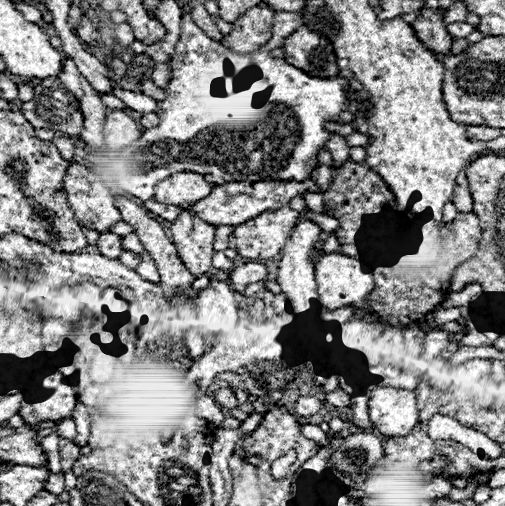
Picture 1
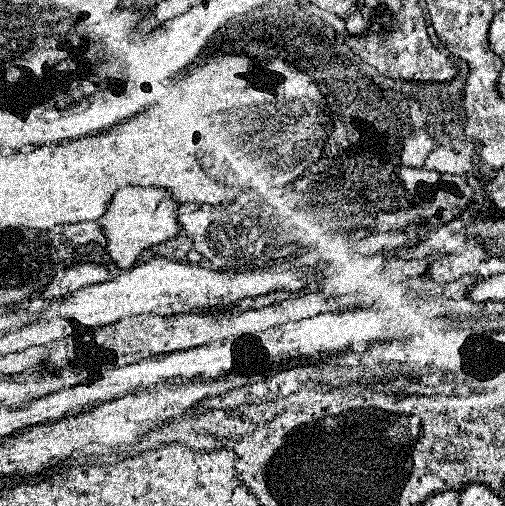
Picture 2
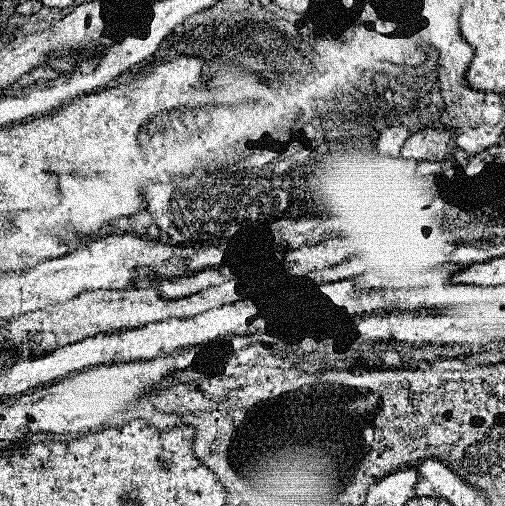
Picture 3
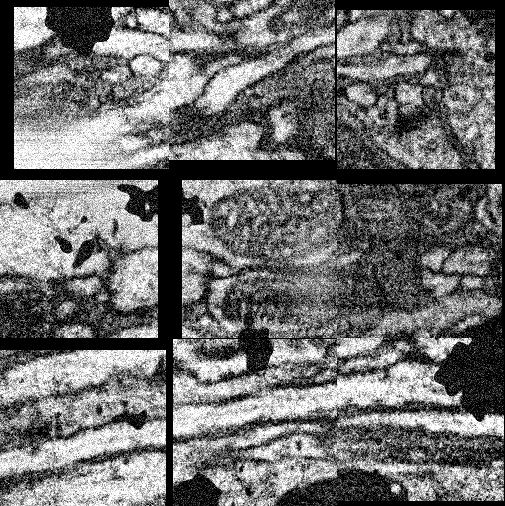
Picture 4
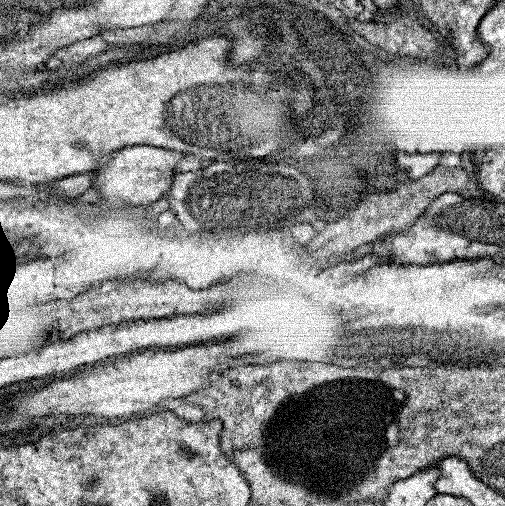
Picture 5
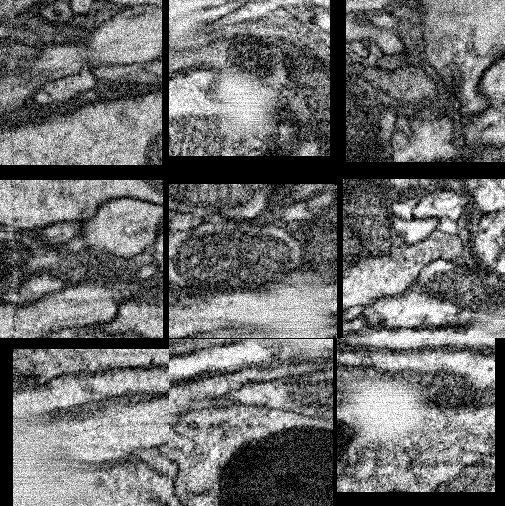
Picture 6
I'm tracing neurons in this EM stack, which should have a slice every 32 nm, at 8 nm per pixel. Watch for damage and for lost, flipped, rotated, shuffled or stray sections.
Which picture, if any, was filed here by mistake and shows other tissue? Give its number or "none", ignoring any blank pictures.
1

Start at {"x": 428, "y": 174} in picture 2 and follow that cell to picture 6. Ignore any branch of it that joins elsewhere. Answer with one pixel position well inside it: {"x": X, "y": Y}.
{"x": 414, "y": 231}

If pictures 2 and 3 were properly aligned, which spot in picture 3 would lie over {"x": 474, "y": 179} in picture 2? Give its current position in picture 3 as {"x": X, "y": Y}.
{"x": 448, "y": 167}

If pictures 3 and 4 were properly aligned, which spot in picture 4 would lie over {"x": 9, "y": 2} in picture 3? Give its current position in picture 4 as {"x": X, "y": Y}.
{"x": 98, "y": 68}

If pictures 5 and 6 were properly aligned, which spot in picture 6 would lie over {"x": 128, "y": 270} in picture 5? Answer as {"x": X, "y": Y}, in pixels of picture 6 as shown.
{"x": 87, "y": 321}

